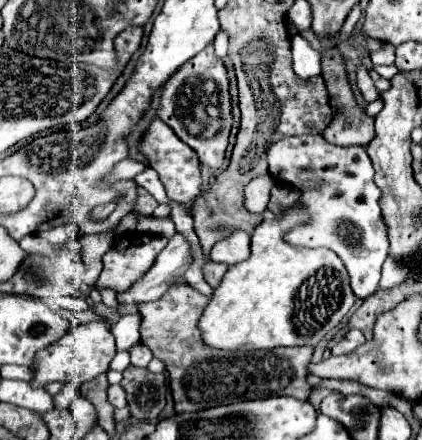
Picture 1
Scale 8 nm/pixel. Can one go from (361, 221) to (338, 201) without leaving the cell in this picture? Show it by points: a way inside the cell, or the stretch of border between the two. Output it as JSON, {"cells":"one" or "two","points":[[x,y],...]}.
{"cells":"one","points":[[352,214]]}

